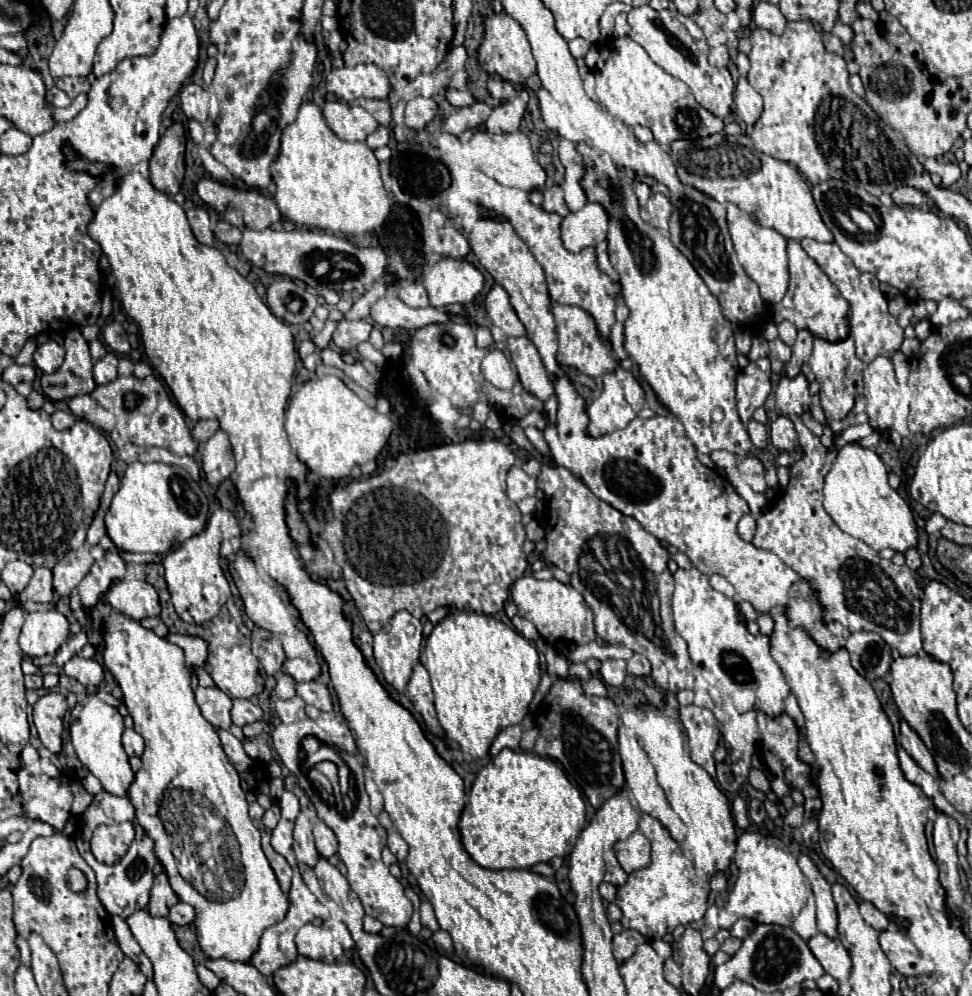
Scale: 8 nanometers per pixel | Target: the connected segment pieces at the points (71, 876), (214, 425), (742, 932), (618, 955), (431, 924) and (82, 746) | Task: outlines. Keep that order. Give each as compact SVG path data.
M73 867L73 869L67 871L67 885L69 885L71 891L83 893L87 889L87 879L85 879L85 875L79 869Z
M197 421L197 423L193 425L193 437L195 437L199 443L205 443L217 429L219 429L219 423L217 423L217 421Z
M735 921L731 927L731 935L737 939L745 939L747 935L751 935L753 929L755 929L753 921Z
M623 931L623 933L615 935L613 937L613 957L617 959L617 963L627 961L639 947L639 941L641 941L641 937L631 931Z
M429 901L421 903L421 925L431 931L439 931L439 925L437 925L437 919L435 919L435 913L433 913L433 907L429 905Z
M91 695L73 707L69 725L71 725L69 727L71 743L79 761L101 781L105 791L113 795L125 795L127 787L133 781L133 771L129 767L127 753L123 751L123 745L121 745L121 733L125 727L123 727L123 717L119 715L119 711Z

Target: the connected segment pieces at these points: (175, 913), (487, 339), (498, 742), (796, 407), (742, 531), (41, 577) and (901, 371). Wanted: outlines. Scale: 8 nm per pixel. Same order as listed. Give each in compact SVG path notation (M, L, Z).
M179 901L177 905L171 907L167 919L169 919L173 925L189 925L189 923L195 919L195 911L193 911L191 905Z
M477 327L475 329L475 335L477 335L477 345L481 347L481 349L487 349L491 343L493 343L493 337L491 337L491 329L489 327Z
M507 727L503 731L499 731L499 735L495 737L493 745L491 745L491 755L495 757L501 749L509 747L513 751L519 751L519 741L521 741L521 727Z
M803 373L795 377L783 375L775 389L775 401L777 401L777 411L781 411L783 415L801 415L809 411L811 395L805 375Z
M743 515L739 525L737 525L737 531L739 531L739 537L743 541L751 541L755 535L755 519L751 515Z
M39 567L35 569L25 593L23 593L27 599L35 601L35 603L49 603L55 599L55 593L53 593L53 585L51 585L51 569L47 567Z
M897 351L893 355L893 365L895 365L895 375L897 375L899 385L905 387L907 385L907 379L909 379L909 363L907 363L907 357L901 351Z

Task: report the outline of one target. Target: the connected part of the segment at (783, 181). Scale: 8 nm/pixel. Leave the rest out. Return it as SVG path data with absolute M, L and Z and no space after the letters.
M715 133L695 141L677 139L669 147L669 157L681 183L699 189L719 203L735 203L757 225L771 227L785 239L793 241L801 241L805 237L823 243L833 241L831 231L825 227L815 207L809 185L793 165L777 161L751 145L741 145L737 137L729 137L725 133Z

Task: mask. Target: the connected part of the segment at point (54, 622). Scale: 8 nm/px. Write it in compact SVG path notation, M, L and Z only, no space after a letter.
M35 611L25 617L19 647L29 657L55 655L69 637L69 621L59 611Z

